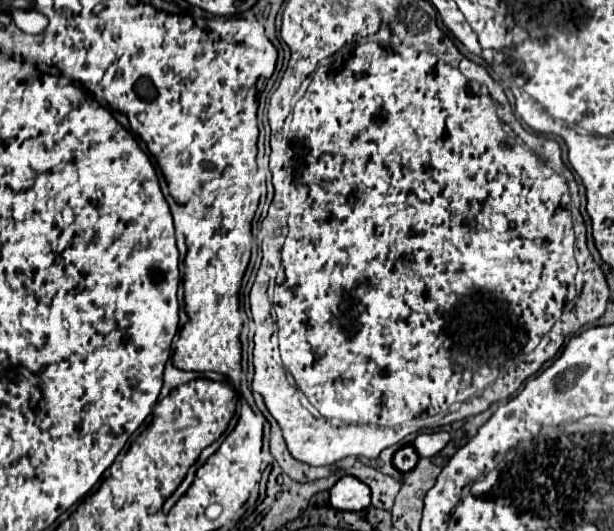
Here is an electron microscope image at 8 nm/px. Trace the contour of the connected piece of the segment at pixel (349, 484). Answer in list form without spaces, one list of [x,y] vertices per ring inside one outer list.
[[[344,476],[330,488],[330,504],[342,512],[360,512],[370,506],[370,488],[354,476]]]

